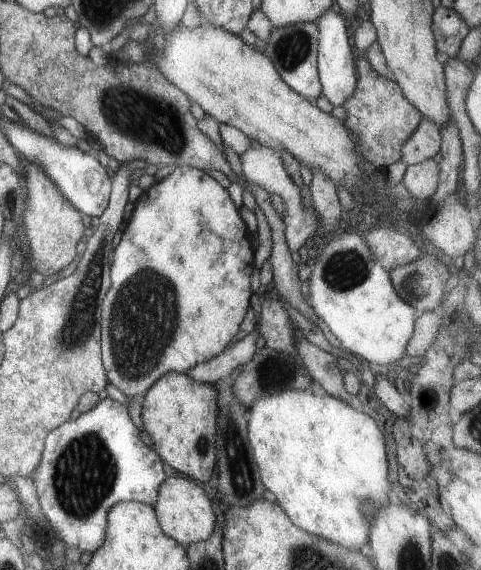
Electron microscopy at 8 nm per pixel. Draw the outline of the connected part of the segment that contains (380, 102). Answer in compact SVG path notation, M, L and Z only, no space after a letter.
M365 57L354 61L356 85L354 93L341 104L347 112L343 124L356 136L356 145L361 146L361 150L371 152L373 166L384 170L389 164L402 158L400 148L416 129L422 114L403 96L399 85L392 78L378 75Z

